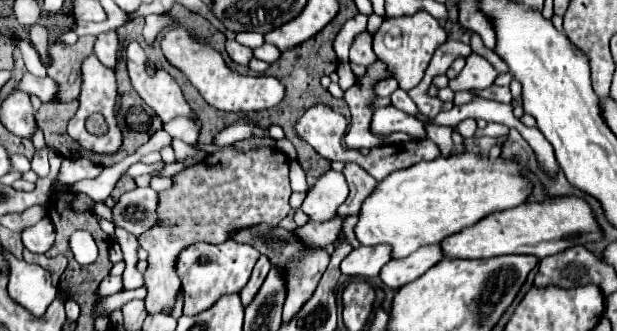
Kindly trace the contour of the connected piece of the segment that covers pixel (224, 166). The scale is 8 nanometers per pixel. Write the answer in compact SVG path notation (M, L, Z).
M262 148L256 152L246 152L240 154L236 150L222 150L210 154L206 160L202 160L198 166L184 170L174 176L174 186L166 192L160 192L160 206L158 206L158 216L172 222L172 226L154 226L150 232L140 236L140 246L150 254L148 256L148 270L144 274L144 284L148 286L148 296L146 296L146 310L148 314L158 314L162 312L164 306L174 306L176 292L180 290L180 278L176 272L176 260L182 250L186 250L192 244L206 242L206 244L222 244L226 242L228 234L244 228L244 226L256 226L256 224L270 224L276 226L282 218L290 214L290 182L288 182L288 158L276 148Z

